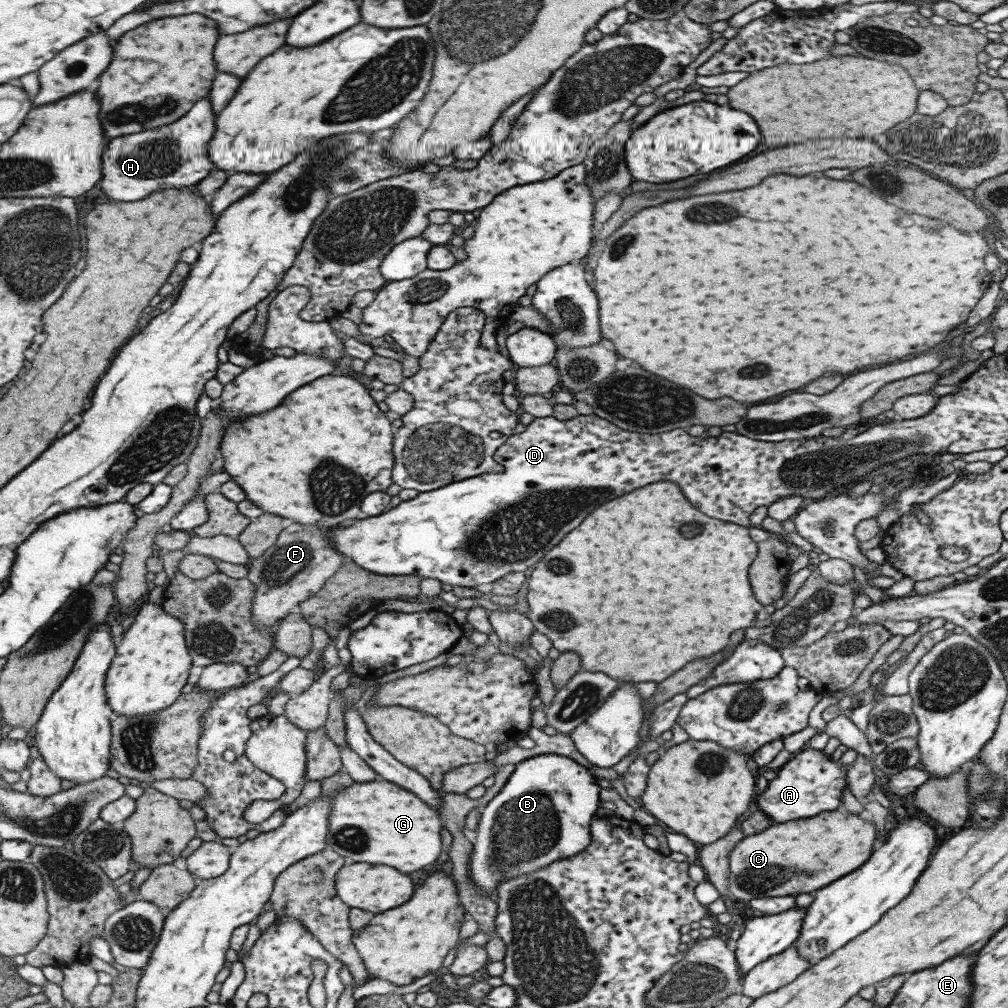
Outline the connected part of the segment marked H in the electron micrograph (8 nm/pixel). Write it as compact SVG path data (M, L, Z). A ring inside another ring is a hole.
M199 100L176 122L109 140L101 154L99 190L109 200L135 202L161 188L195 186L213 170L205 151L215 128L214 118L211 104Z

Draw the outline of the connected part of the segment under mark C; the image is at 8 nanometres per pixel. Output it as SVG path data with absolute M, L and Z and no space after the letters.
M821 812L813 818L793 820L785 824L773 824L755 836L747 836L733 846L727 856L729 875L727 890L729 896L739 900L750 901L753 897L797 896L798 894L812 893L823 888L824 885L837 880L861 867L869 858L875 840L875 826L873 822L865 822L863 818L849 812Z

